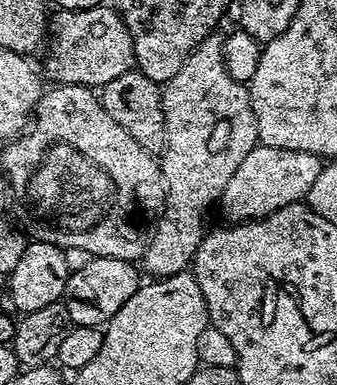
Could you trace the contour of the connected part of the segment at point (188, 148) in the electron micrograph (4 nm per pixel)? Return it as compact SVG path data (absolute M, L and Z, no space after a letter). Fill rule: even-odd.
M221 32L209 33L190 52L188 59L184 59L180 71L176 71L176 75L172 75L172 79L165 82L162 89L166 148L160 154L160 164L168 192L165 206L153 226L146 252L140 258L141 268L145 272L147 269L149 276L154 279L185 273L191 268L194 253L204 236L202 216L205 215L206 208L221 198L224 187L228 187L228 179L232 179L232 174L236 167L240 167L244 155L248 155L248 151L252 151L259 144L256 115L252 111L249 88L228 75L222 54L223 40Z

